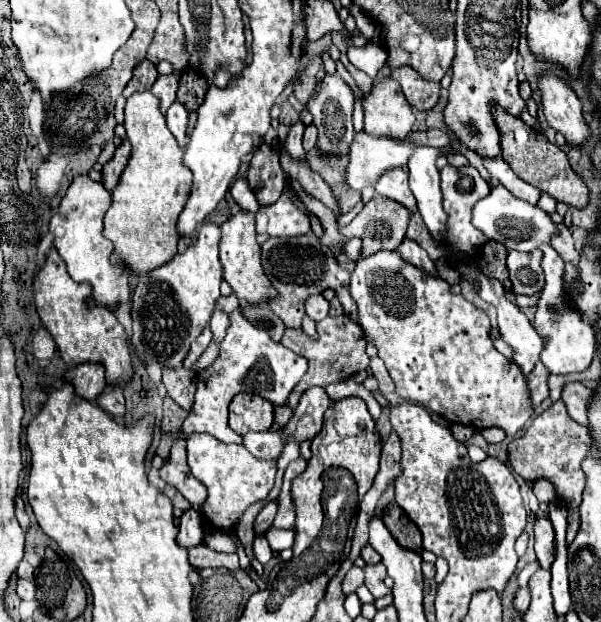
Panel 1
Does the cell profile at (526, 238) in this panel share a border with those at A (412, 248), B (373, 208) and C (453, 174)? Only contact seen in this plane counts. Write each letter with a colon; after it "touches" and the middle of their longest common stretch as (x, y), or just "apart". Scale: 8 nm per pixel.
A: apart
B: apart
C: touches (471, 215)

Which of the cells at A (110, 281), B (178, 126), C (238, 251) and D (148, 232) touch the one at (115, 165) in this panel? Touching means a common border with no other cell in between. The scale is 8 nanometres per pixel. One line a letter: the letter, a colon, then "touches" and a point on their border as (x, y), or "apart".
A: touches (105, 188)
B: apart
C: apart
D: touches (126, 164)

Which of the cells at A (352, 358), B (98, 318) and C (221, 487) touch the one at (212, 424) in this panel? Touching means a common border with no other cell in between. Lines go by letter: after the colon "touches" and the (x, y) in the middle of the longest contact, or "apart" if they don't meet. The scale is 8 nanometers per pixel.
A: touches (307, 368)
B: apart
C: touches (214, 438)

